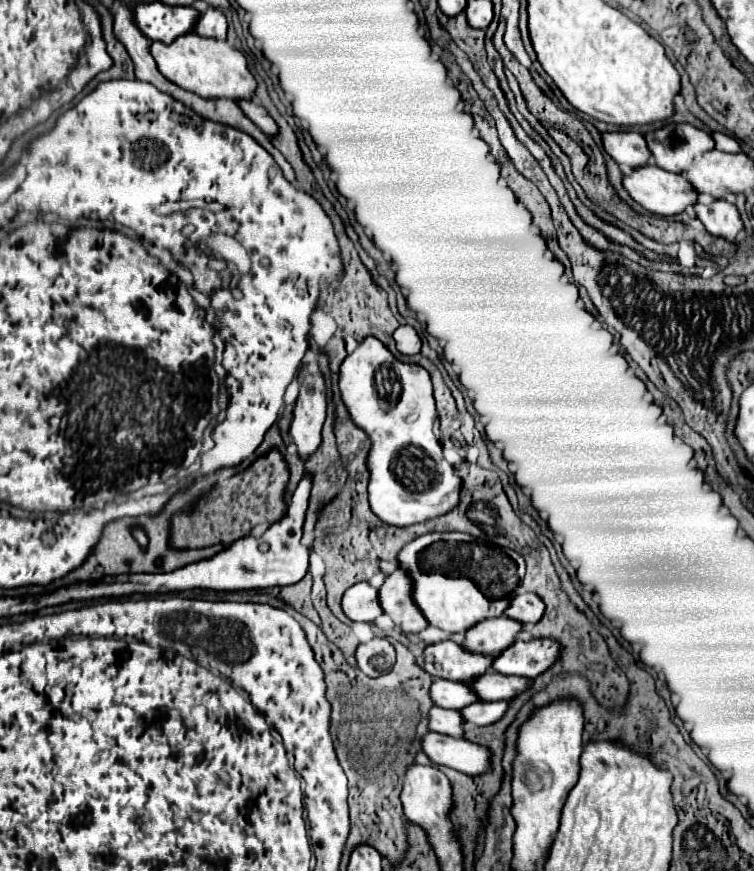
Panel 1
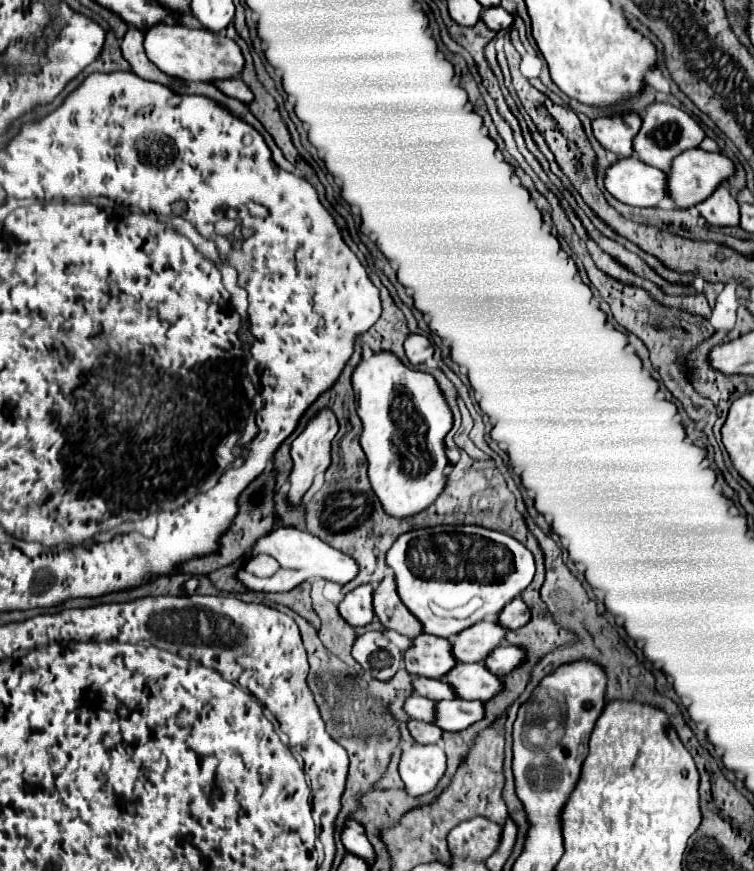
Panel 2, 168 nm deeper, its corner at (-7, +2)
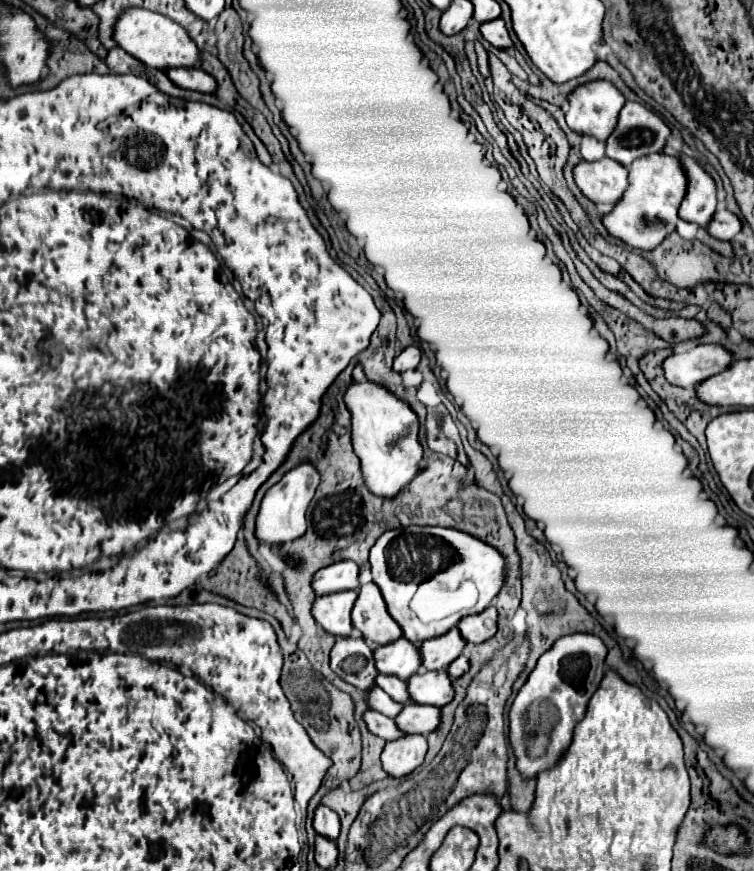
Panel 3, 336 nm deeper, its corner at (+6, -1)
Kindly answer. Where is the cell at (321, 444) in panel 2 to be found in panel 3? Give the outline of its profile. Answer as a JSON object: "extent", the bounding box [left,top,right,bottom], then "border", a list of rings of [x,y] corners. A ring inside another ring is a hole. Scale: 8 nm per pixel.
{"extent":[256,463,320,547],"border":[[[302,463],[300,467],[292,469],[276,483],[262,499],[262,507],[256,519],[256,539],[264,541],[268,547],[286,545],[306,533],[306,509],[312,501],[312,495],[318,487],[320,475],[312,463]]]}

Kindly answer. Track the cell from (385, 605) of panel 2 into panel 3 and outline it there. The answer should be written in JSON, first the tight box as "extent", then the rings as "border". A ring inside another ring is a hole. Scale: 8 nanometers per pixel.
{"extent":[352,583,402,648],"border":[[[364,583],[360,587],[358,599],[352,609],[352,625],[362,633],[362,637],[371,648],[371,644],[388,645],[402,637],[402,629],[390,617],[380,589],[374,583]]]}

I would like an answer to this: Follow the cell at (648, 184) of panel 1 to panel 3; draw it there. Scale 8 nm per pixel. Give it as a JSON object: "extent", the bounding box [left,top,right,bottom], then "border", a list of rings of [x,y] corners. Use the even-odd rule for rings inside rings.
{"extent":[572,157,628,205],"border":[[[602,157],[600,161],[580,161],[572,169],[574,183],[594,203],[614,205],[622,197],[628,183],[628,169],[614,159]]]}

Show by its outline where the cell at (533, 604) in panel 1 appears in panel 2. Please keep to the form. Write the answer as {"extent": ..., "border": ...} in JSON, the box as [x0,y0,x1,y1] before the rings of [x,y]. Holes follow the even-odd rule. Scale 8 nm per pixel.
{"extent":[499,596,529,630],"border":[[[521,596],[513,598],[499,614],[499,624],[507,630],[517,630],[525,622],[529,622],[529,606],[521,600]]]}

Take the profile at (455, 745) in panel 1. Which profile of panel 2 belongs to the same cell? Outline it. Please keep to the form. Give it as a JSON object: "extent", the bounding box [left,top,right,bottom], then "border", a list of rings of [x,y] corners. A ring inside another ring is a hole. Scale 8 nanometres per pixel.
{"extent":[407,720,443,744],"border":[[[411,720],[407,724],[411,736],[419,742],[419,744],[439,744],[443,730],[437,728],[435,724],[421,724],[419,720]]]}

